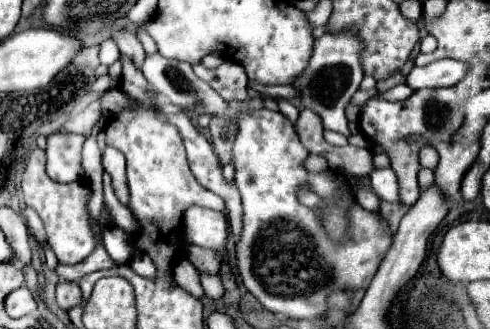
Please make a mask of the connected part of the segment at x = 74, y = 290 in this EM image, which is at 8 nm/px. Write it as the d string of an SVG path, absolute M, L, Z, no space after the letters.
M58 282L56 284L56 302L62 310L78 306L82 300L82 292L76 282Z

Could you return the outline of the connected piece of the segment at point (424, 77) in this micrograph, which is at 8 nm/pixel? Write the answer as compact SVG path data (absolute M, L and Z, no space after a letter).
M444 58L444 60L436 60L422 68L414 66L412 72L406 76L406 84L412 86L412 90L444 88L444 86L454 86L460 80L464 80L468 72L470 72L468 62Z

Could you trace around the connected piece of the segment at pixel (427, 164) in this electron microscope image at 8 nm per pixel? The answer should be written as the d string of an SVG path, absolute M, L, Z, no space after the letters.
M424 148L422 152L420 152L420 164L424 166L424 168L436 168L436 164L438 164L438 152L434 150L434 148Z

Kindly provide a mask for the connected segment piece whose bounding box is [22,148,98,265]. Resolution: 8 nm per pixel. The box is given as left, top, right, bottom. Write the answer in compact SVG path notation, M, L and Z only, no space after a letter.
M36 148L30 152L30 158L26 162L26 170L22 174L22 194L24 194L24 202L28 206L32 206L38 216L44 222L46 228L46 236L48 236L48 244L52 246L52 250L56 252L58 262L62 264L76 264L94 252L94 248L98 246L98 236L92 232L92 224L90 224L90 214L88 214L88 186L82 182L70 182L70 184L60 184L48 178L46 170L46 156L44 150Z

